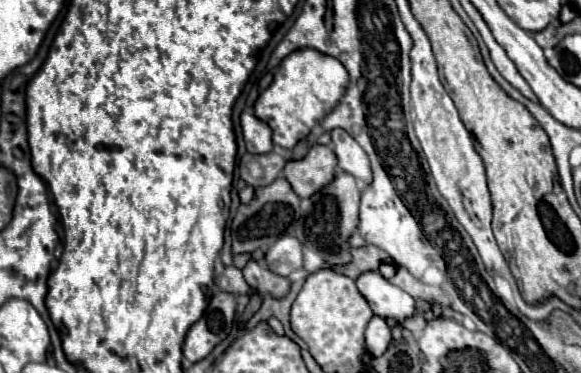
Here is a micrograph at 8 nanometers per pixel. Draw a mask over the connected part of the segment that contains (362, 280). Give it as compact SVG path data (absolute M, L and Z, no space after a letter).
M375 270L363 272L355 280L355 284L361 296L365 296L365 300L369 302L369 306L373 308L377 316L393 318L401 322L415 314L415 300L407 292L403 292L401 288L385 280L379 272Z

